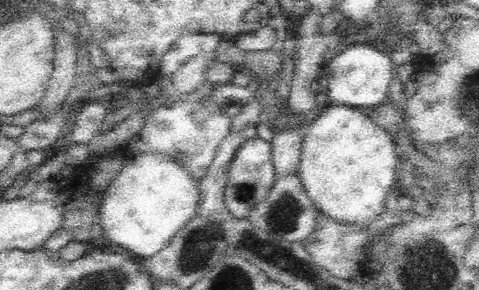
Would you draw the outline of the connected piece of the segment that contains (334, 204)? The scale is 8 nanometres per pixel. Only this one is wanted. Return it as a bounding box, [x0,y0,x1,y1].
[297,107,399,227]

